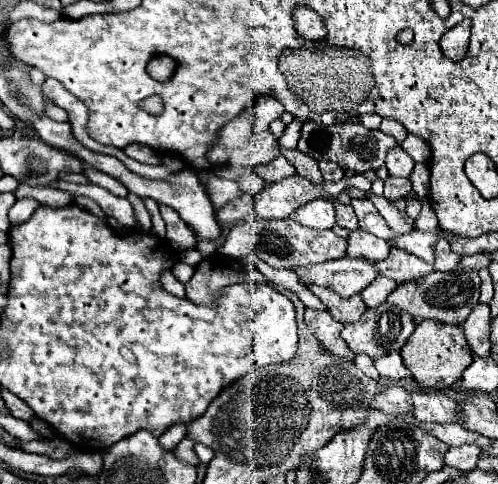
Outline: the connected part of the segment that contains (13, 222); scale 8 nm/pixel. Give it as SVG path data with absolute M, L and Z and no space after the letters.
M22 198L22 200L16 200L16 204L10 208L8 212L8 218L10 218L10 228L16 228L20 226L22 222L26 222L32 212L38 208L38 202L32 200L32 198Z

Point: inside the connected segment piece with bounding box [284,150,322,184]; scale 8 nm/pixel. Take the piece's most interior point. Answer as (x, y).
(307, 167)

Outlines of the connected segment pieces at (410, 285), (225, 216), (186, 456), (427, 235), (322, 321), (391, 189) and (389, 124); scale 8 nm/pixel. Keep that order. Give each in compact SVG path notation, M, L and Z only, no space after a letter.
M454 268L450 272L432 272L426 278L398 284L398 288L388 296L388 302L412 314L416 320L434 318L446 324L462 324L468 318L472 304L478 304L478 296L480 296L478 270Z
M244 194L238 200L228 202L226 206L216 210L216 220L218 222L236 222L236 220L246 220L254 214L254 206L252 206L252 194Z
M184 436L182 442L176 446L176 456L182 460L182 462L188 462L188 464L198 464L198 458L194 454L194 440L190 436Z
M436 228L432 232L420 232L420 230L414 230L410 234L404 234L404 236L398 236L396 240L390 240L392 246L398 246L418 258L422 258L424 262L428 264L434 264L436 256L434 256L434 246L436 242L442 238L442 230Z
M306 308L306 324L330 354L354 360L354 354L348 350L348 344L340 338L340 330L344 328L344 324L334 320L332 314L328 314L328 310Z
M388 176L384 182L384 196L394 202L396 198L404 198L408 194L412 194L412 186L408 178L396 178L396 176Z
M382 120L382 124L380 124L380 130L382 130L384 134L390 134L390 136L394 136L398 144L402 144L402 142L404 142L404 138L408 136L408 132L404 130L404 126L402 126L400 122L396 122L396 120Z

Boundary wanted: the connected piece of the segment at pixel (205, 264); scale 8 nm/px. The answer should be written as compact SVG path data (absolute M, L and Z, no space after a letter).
M214 254L204 258L190 282L186 284L186 296L190 302L198 306L214 306L214 300L220 292L238 282L268 282L256 268L250 264L240 264L222 254Z

